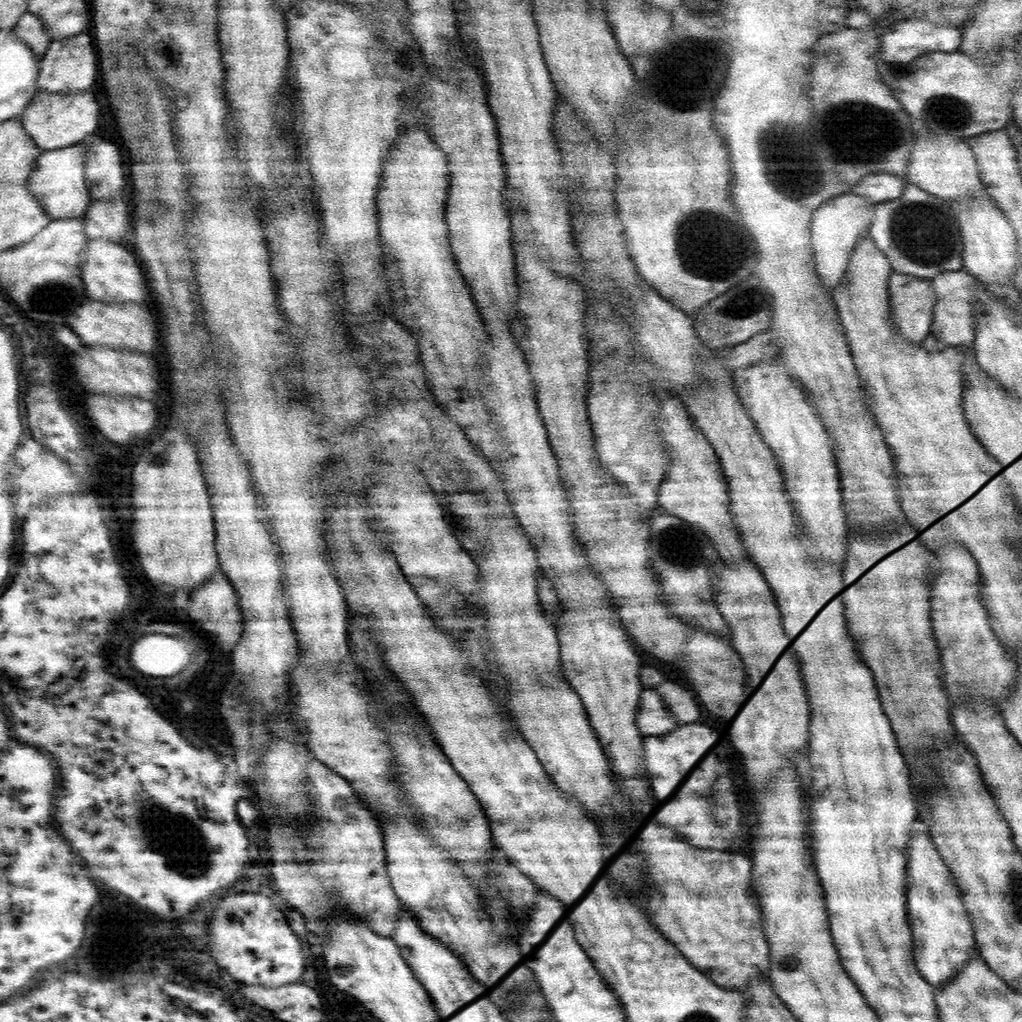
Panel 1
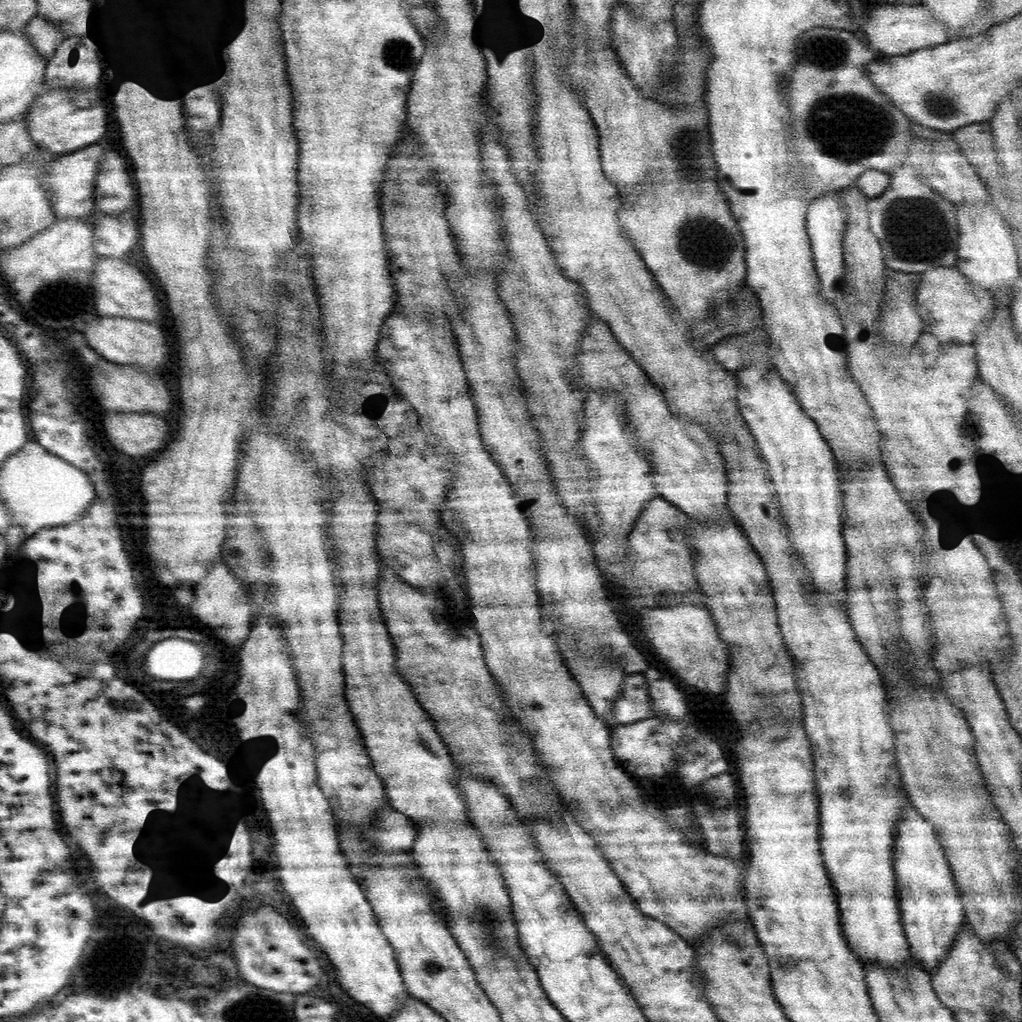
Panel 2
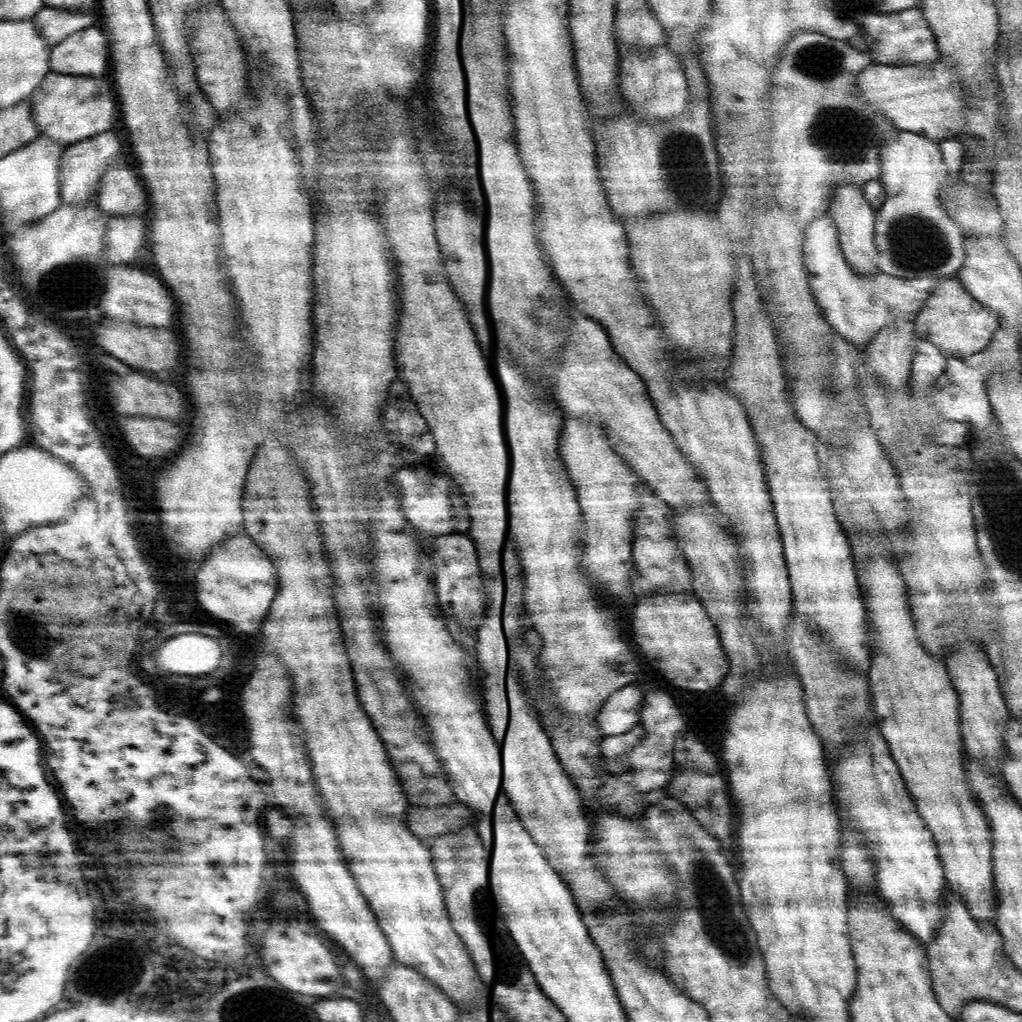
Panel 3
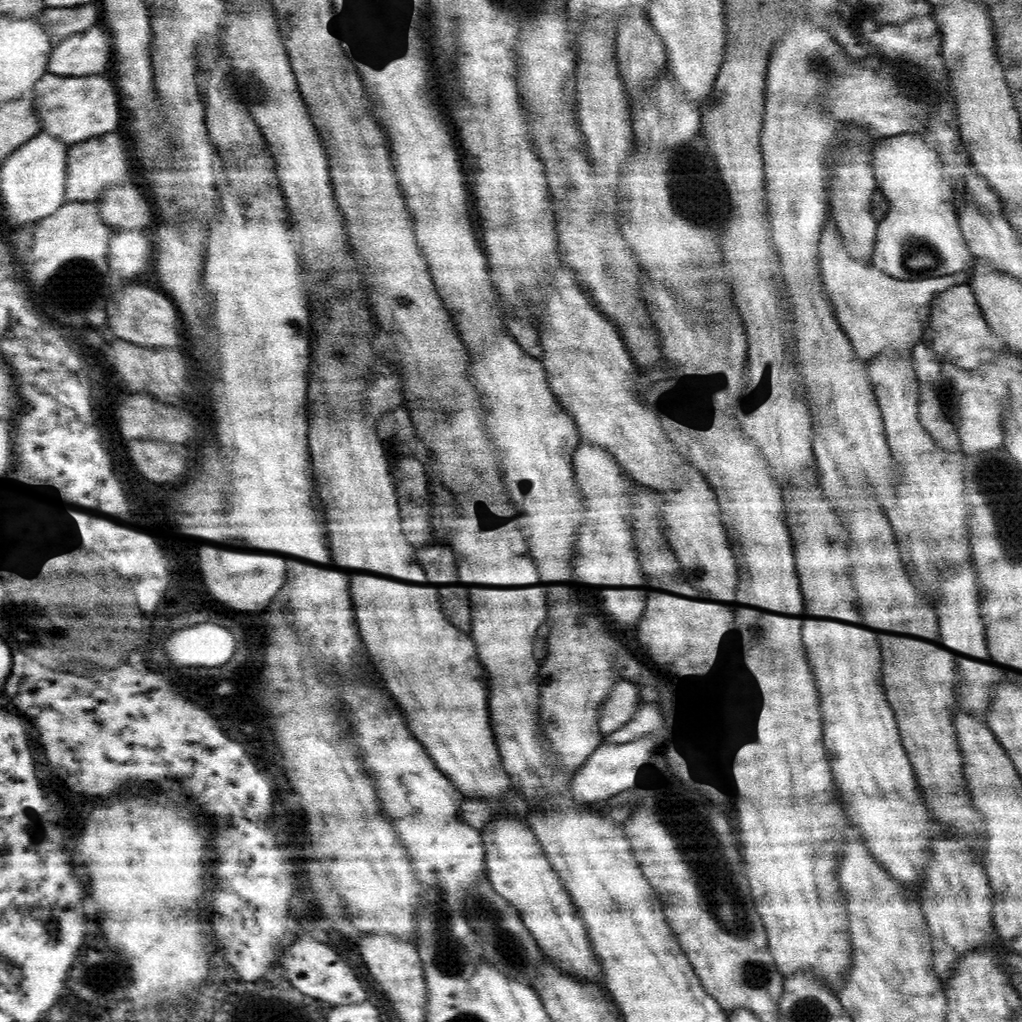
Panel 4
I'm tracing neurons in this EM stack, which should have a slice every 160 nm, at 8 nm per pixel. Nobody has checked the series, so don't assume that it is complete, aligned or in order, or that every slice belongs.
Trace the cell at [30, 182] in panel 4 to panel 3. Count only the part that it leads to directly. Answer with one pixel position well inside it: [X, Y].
[27, 184]

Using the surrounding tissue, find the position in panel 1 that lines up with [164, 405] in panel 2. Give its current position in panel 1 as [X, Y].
[162, 400]

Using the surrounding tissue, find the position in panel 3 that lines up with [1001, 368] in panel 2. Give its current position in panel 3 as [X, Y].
[1002, 374]

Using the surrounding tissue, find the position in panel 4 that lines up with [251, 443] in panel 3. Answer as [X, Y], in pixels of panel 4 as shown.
[244, 452]

